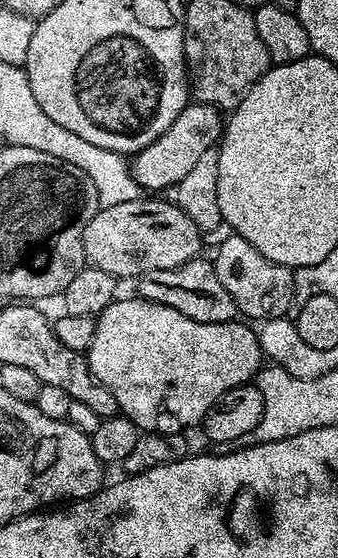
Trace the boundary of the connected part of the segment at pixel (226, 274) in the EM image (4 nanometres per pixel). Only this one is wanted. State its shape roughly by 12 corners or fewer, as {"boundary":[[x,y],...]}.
{"boundary":[[235,235],[216,276],[254,323],[295,308],[294,270]]}

